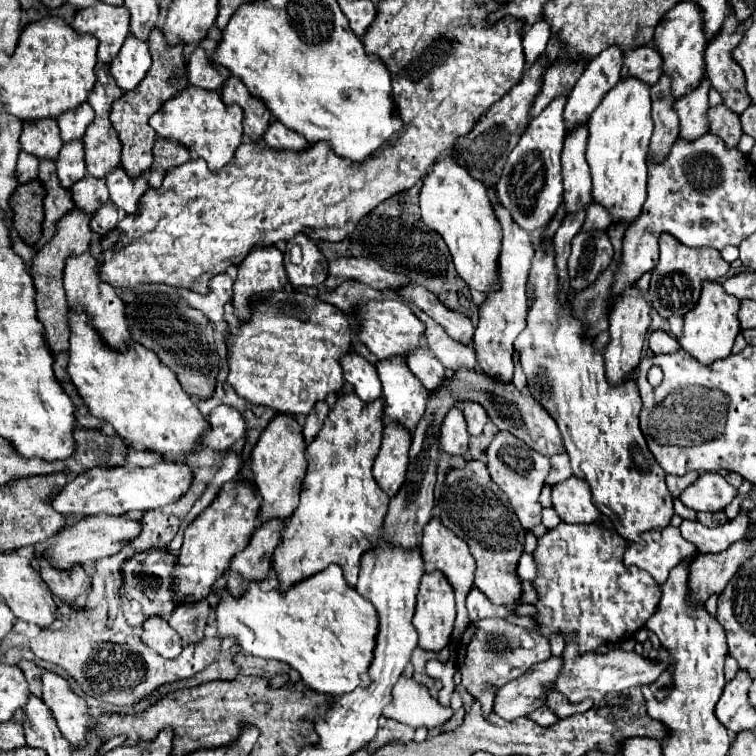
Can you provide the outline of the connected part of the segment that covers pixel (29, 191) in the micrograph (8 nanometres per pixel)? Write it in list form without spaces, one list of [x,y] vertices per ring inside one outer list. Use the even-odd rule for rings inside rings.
[[[38,179],[28,181],[24,185],[18,185],[14,191],[10,205],[14,209],[14,229],[16,233],[28,243],[38,243],[42,235],[42,221],[44,221],[44,187]]]

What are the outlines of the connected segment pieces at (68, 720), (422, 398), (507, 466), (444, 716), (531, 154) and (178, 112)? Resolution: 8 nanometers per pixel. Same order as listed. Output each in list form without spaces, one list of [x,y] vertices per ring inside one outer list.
[[[54,671],[42,673],[42,699],[50,707],[62,735],[72,743],[78,745],[86,739],[90,715],[86,701],[70,689],[70,683]]]
[[[392,357],[392,361],[378,361],[376,369],[384,387],[384,417],[390,417],[384,421],[398,421],[412,431],[424,415],[428,397],[426,389],[422,389],[422,381],[410,373],[410,367],[406,361],[402,361],[402,357]]]
[[[498,431],[490,447],[486,449],[486,457],[488,457],[488,471],[494,483],[508,495],[510,505],[518,515],[522,527],[526,531],[532,531],[542,521],[542,505],[538,497],[550,471],[550,459],[542,457],[538,451],[530,449],[524,441],[518,441],[512,433],[506,431]]]
[[[400,677],[392,689],[392,695],[394,701],[384,709],[384,717],[388,719],[396,719],[412,727],[424,725],[434,729],[452,717],[452,709],[442,707],[434,697],[430,697],[428,689],[414,679]]]
[[[556,97],[554,103],[550,103],[538,117],[530,119],[526,133],[520,137],[518,145],[510,153],[502,177],[496,185],[498,189],[498,201],[510,209],[514,221],[526,229],[528,233],[542,229],[550,223],[554,217],[558,205],[562,203],[562,171],[560,171],[560,153],[566,137],[564,127],[564,107],[566,97]]]
[[[190,85],[174,99],[166,101],[149,119],[149,124],[158,137],[174,139],[180,145],[186,145],[186,149],[194,149],[194,153],[202,157],[212,171],[218,171],[234,157],[234,151],[242,143],[242,121],[242,109],[238,105],[224,105],[218,91],[206,91]]]

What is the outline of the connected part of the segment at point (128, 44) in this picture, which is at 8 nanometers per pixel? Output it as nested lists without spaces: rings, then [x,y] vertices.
[[[130,33],[120,53],[112,59],[110,73],[124,91],[130,91],[144,79],[144,75],[150,69],[150,63],[152,63],[152,57],[150,57],[148,41],[138,41]]]

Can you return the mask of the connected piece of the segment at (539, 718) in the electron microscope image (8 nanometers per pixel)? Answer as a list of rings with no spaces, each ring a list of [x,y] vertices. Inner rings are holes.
[[[542,705],[542,707],[538,707],[534,713],[530,713],[528,715],[530,719],[534,719],[538,725],[542,725],[542,727],[550,727],[550,725],[554,725],[554,721],[558,721],[558,715],[552,711],[552,709],[548,709],[546,705]]]

